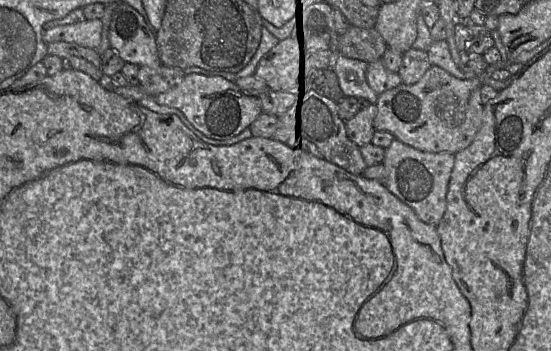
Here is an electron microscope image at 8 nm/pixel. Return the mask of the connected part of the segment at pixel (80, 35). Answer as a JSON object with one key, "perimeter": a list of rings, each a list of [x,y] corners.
{"perimeter":[[[100,19],[57,26],[44,31],[43,41],[46,44],[63,41],[97,49],[101,43],[101,27]]]}

